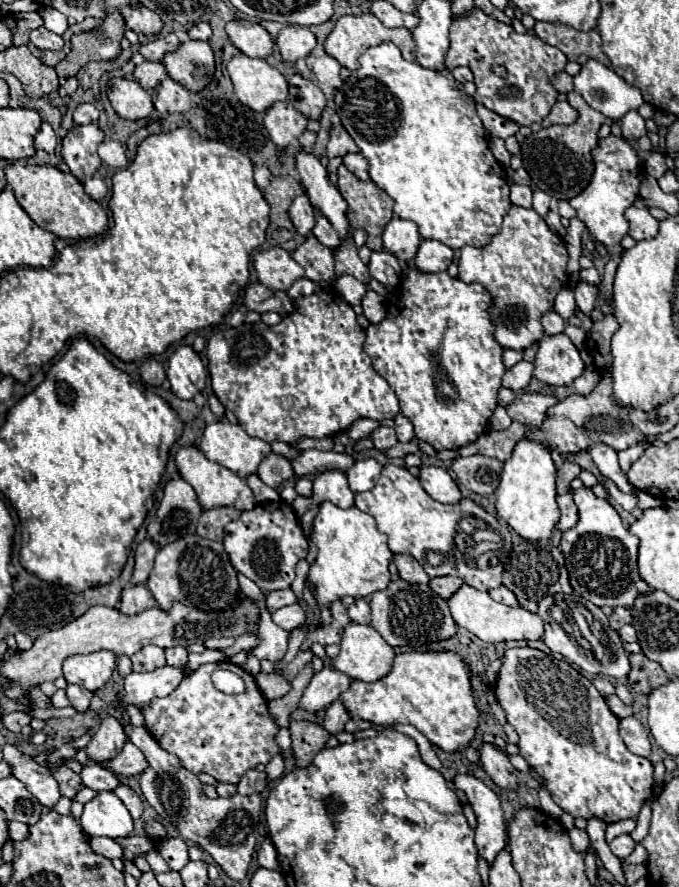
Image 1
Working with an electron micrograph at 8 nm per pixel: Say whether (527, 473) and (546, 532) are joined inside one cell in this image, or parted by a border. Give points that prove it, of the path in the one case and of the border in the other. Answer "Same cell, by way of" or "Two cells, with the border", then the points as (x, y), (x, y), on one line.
Same cell, by way of (533, 503)

